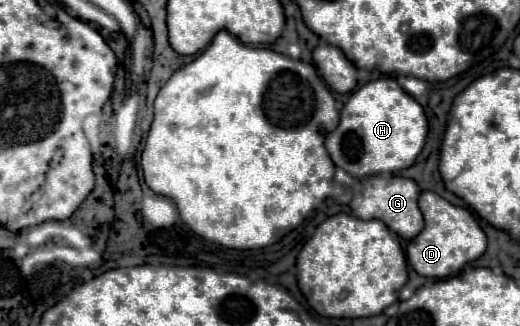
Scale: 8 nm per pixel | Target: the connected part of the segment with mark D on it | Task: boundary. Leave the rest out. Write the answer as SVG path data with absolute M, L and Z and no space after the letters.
M422 191L418 205L424 215L424 229L406 247L408 261L416 273L424 277L444 279L456 275L466 263L478 259L486 251L486 235L468 209L454 207L432 191Z

